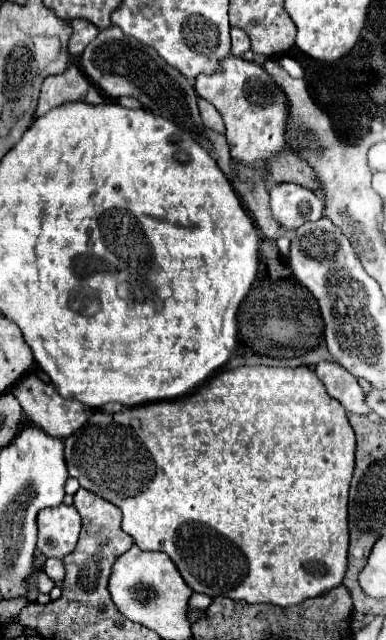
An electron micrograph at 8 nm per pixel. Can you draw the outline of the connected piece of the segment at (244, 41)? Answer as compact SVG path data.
M233 27L231 29L231 55L241 57L247 51L249 51L249 37L241 29Z

